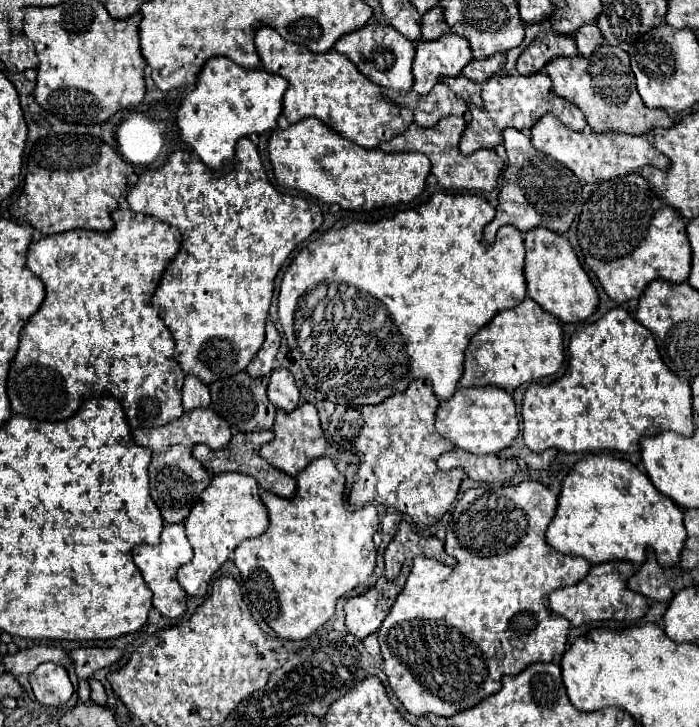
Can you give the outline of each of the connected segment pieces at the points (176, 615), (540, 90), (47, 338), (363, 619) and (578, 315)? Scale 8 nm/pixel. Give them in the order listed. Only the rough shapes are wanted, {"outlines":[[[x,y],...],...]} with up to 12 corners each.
{"outlines":[[[181,523],[159,545],[133,547],[133,561],[163,617],[181,619],[187,593],[177,569],[193,559]],[[545,73],[495,75],[459,149],[495,149],[503,129],[545,113],[583,131],[585,115],[559,99]],[[135,211],[29,247],[13,413],[183,415],[151,297],[181,235]],[[381,577],[347,599],[345,625],[361,641],[381,627],[401,589]],[[525,233],[527,295],[561,323],[597,309],[567,237]]]}

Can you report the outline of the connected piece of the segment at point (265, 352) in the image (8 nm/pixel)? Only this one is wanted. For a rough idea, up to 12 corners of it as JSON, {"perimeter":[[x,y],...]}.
{"perimeter":[[267,323],[261,351],[247,367],[251,377],[267,377],[275,367],[281,335]]}

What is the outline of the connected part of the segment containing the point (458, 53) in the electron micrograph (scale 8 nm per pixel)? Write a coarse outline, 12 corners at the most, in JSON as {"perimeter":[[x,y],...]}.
{"perimeter":[[447,33],[421,41],[413,91],[427,95],[441,77],[459,77],[471,59],[467,39]]}

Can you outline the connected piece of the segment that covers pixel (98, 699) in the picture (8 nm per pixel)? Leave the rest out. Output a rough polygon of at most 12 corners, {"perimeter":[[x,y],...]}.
{"perimeter":[[89,679],[91,701],[105,705],[107,695],[101,683]]}

